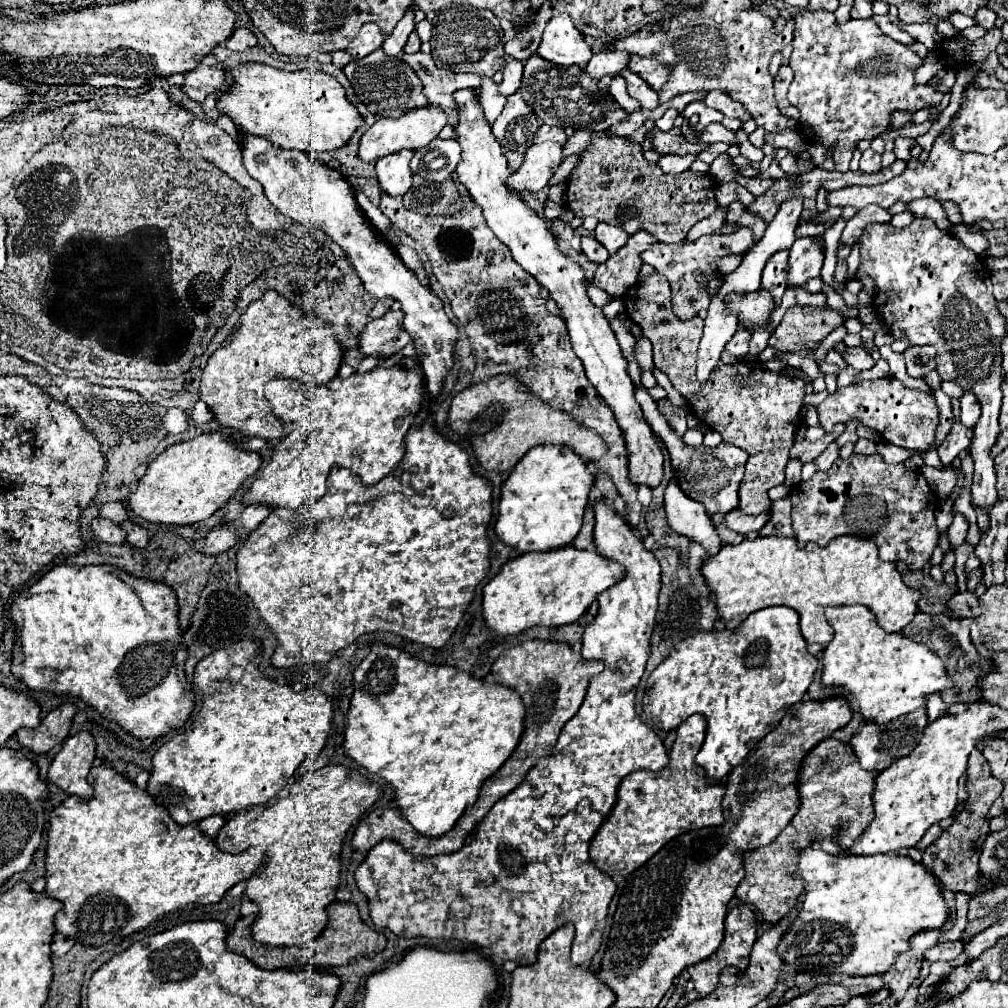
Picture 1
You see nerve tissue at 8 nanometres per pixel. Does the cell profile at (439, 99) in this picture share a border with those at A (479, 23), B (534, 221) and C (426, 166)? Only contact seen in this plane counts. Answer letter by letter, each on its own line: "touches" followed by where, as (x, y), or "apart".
A: touches (450, 69)
B: touches (458, 90)
C: apart

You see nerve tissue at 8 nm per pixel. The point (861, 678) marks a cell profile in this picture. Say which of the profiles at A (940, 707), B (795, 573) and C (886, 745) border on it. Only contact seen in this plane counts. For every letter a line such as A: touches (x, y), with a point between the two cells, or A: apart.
A: touches (927, 695)
B: touches (851, 605)
C: touches (893, 718)

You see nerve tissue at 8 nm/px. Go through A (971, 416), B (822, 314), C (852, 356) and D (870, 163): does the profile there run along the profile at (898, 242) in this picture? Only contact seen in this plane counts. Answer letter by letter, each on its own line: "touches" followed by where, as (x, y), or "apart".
A: touches (979, 405)
B: apart
C: apart
D: apart

